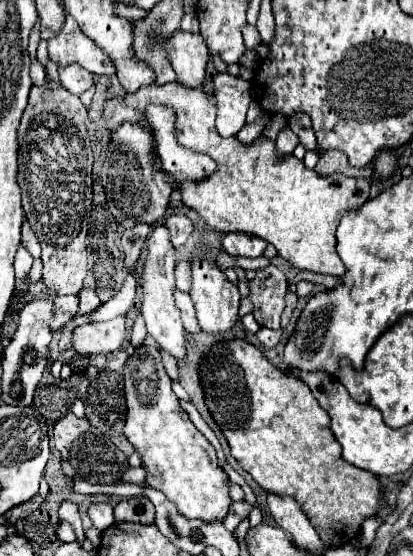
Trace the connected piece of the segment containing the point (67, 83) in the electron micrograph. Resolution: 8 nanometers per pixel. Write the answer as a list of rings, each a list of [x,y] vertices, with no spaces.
[[[76,64],[62,66],[62,68],[58,68],[58,72],[60,72],[60,84],[76,96],[86,92],[94,84],[94,74],[90,74],[88,70],[84,70],[82,66],[76,66]]]

